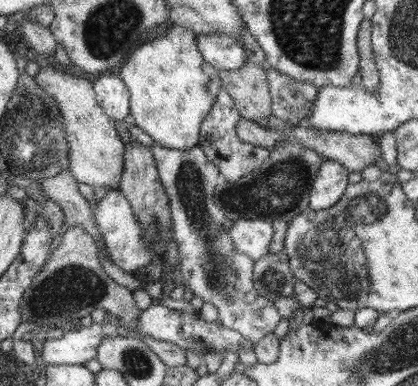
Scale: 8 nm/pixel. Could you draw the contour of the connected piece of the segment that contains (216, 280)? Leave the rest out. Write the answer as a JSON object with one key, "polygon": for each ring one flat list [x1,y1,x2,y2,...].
{"polygon":[[153,143,149,148,169,197,173,231,180,253,182,282,179,287,173,288,171,297,181,299,183,291,189,287,197,297,203,299,203,303,215,305,218,320,224,327,233,329,253,342,274,333,282,316,270,299,257,295,253,282,254,259,235,250,233,238,227,232,233,221,214,203,215,189,222,180,220,171,198,145,181,150]]}

